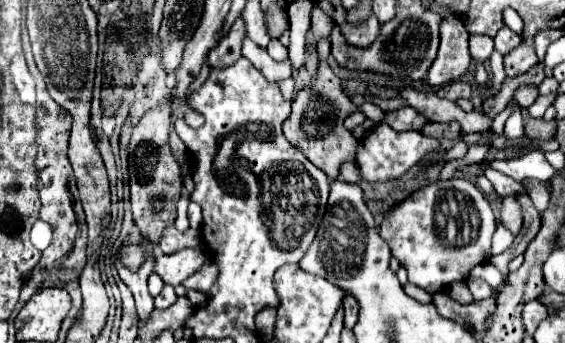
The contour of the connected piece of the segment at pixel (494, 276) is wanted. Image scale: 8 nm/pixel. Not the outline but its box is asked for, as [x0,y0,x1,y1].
[472,262,506,288]

